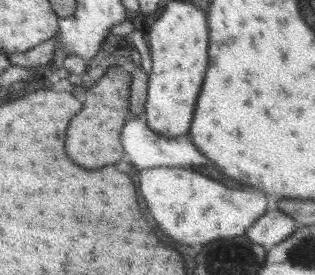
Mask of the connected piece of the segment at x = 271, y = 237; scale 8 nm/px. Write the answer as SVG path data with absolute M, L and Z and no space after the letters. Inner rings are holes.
M272 210L264 213L245 234L250 241L262 245L269 251L271 247L286 240L286 236L290 236L297 227L290 216L286 216L280 210Z

